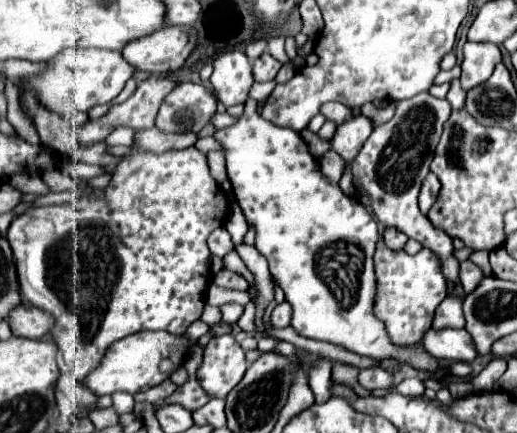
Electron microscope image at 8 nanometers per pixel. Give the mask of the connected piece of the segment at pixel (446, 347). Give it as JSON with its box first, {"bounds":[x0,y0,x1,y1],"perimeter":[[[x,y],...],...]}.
{"bounds":[421,329,477,363],"perimeter":[[[427,329],[427,333],[423,333],[421,343],[437,359],[469,363],[477,357],[475,343],[465,329]]]}

